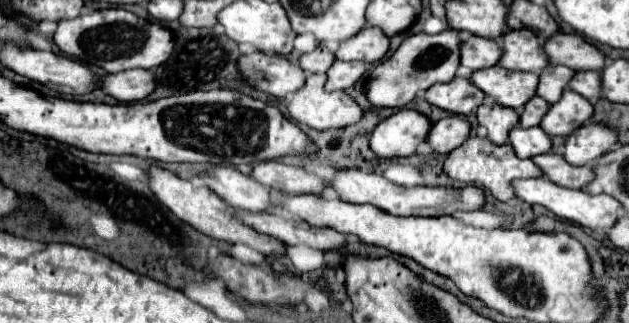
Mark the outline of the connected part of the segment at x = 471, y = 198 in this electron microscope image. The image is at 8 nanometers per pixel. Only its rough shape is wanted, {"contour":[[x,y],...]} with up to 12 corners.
{"contour":[[339,170],[347,202],[393,216],[443,216],[485,206],[483,188],[405,188],[381,174]]}

